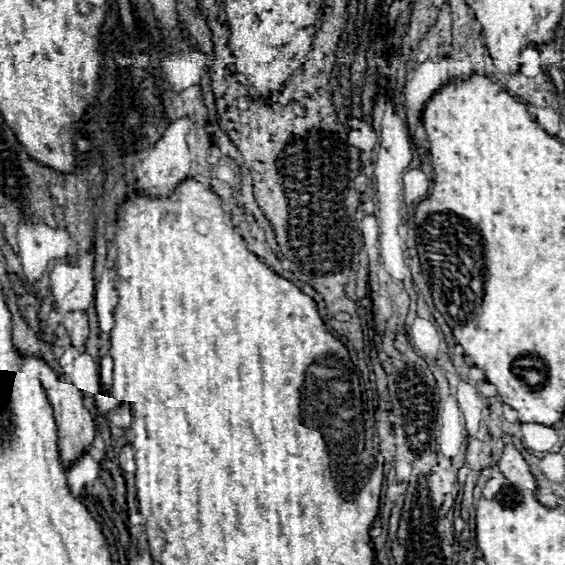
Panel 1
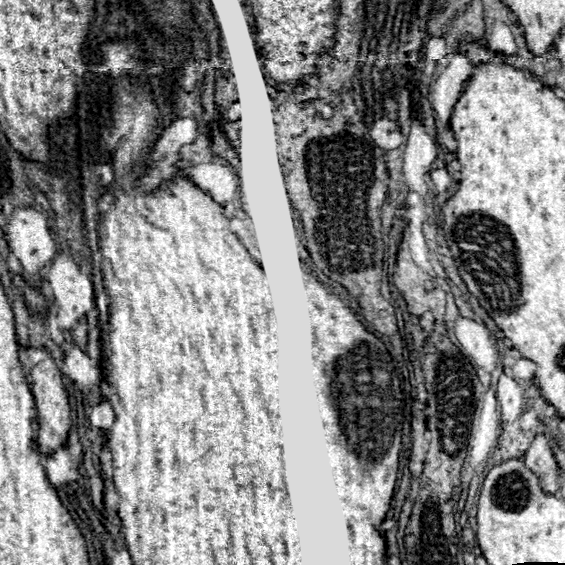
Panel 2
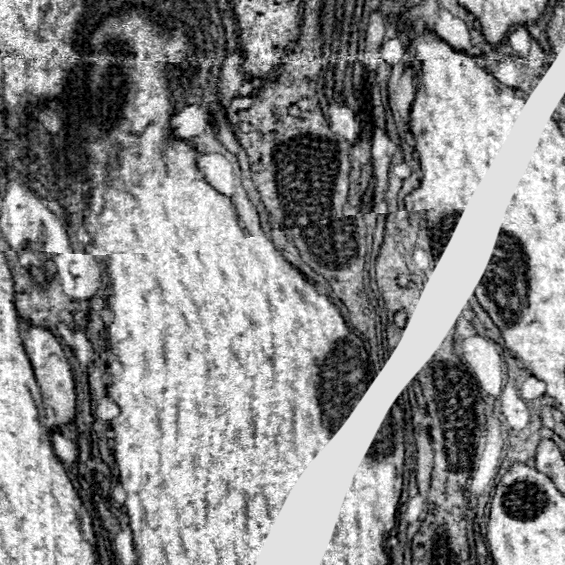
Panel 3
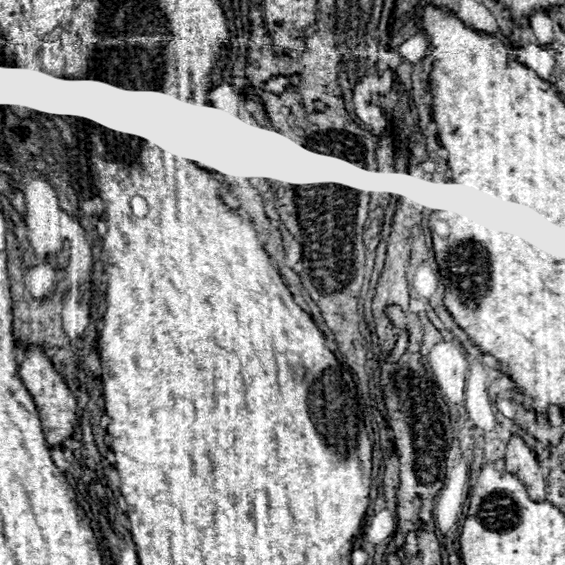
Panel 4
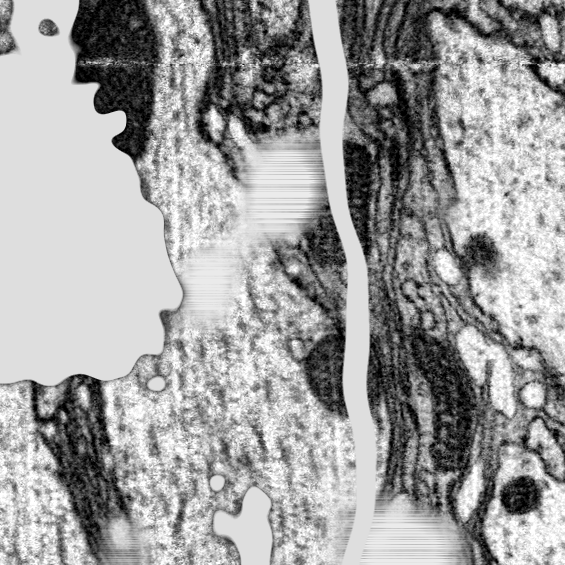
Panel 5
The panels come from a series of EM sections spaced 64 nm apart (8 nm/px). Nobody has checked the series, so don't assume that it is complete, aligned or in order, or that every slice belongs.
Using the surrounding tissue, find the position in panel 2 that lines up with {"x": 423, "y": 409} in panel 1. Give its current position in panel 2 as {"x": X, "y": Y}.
{"x": 459, "y": 405}

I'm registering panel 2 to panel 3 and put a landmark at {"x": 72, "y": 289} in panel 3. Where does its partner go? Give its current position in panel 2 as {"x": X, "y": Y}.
{"x": 67, "y": 300}

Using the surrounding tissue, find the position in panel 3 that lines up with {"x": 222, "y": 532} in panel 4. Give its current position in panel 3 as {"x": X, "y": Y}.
{"x": 216, "y": 496}

